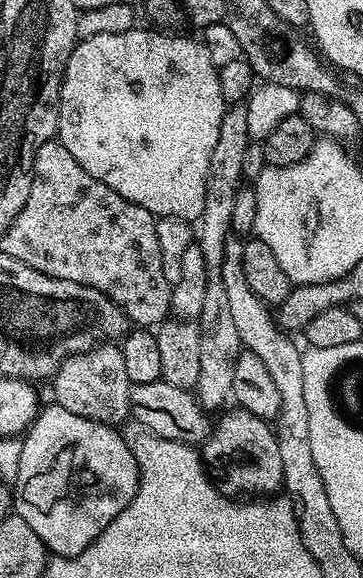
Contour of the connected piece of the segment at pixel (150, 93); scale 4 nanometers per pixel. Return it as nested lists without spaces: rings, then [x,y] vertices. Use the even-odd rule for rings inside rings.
[[[134,28],[127,32],[82,38],[73,47],[65,65],[65,75],[61,78],[61,102],[57,106],[56,137],[63,144],[63,148],[67,148],[67,152],[71,152],[75,160],[79,160],[79,164],[88,174],[95,176],[95,180],[107,184],[107,188],[119,192],[119,196],[147,208],[147,212],[151,212],[157,218],[197,220],[203,212],[203,200],[207,188],[207,168],[211,168],[211,151],[215,148],[215,140],[219,140],[217,118],[223,118],[226,111],[217,110],[217,106],[209,106],[209,102],[213,102],[209,94],[213,94],[213,78],[218,70],[209,70],[212,62],[205,62],[205,54],[189,54],[189,36],[176,38],[173,35],[176,33],[173,32],[162,32],[157,28],[141,29]],[[177,98],[181,98],[185,106],[177,106]],[[209,110],[213,110],[213,118],[205,122],[205,114],[209,114]]]

